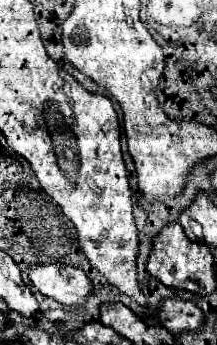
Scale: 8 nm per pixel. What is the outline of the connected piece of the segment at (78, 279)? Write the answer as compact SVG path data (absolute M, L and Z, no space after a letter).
M41 264L41 266L31 266L29 268L29 278L33 286L47 298L53 298L61 306L85 306L87 296L93 294L93 284L85 276L81 268L73 266L63 266L63 264Z

